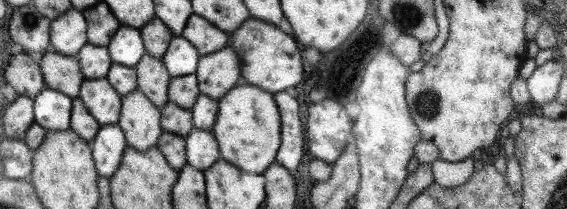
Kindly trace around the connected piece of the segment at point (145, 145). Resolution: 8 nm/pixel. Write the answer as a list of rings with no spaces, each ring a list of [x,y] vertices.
[[[140,89],[120,97],[119,125],[127,146],[137,149],[137,152],[145,152],[155,146],[163,134],[160,127],[160,109]]]

